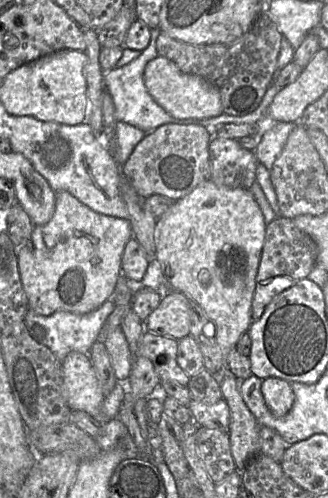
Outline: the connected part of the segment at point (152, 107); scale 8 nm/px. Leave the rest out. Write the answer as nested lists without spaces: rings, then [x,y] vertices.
[[[159,28],[151,29],[149,45],[141,52],[140,56],[123,67],[113,68],[105,72],[103,78],[104,91],[106,90],[111,95],[115,106],[115,121],[131,124],[145,133],[153,131],[157,124],[162,122],[172,122],[170,124],[180,123],[180,119],[172,117],[156,103],[144,83],[144,70],[146,64],[158,56],[156,41],[159,33]]]

